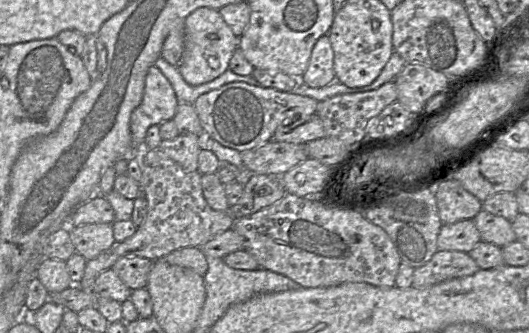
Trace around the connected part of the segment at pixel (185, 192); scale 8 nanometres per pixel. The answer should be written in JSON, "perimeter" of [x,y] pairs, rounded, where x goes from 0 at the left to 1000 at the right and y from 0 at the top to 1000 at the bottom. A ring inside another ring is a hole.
{"perimeter":[[[270,450],[265,471],[268,541],[267,580],[278,598],[278,646],[253,706],[233,727],[217,727],[181,775],[164,784],[147,862],[174,877],[183,832],[212,805],[221,781],[234,772],[270,772],[285,784],[344,745],[378,742],[406,706],[442,682],[446,661],[431,634],[403,631],[389,607],[376,514],[352,517],[336,489],[314,474],[299,450]]]}

